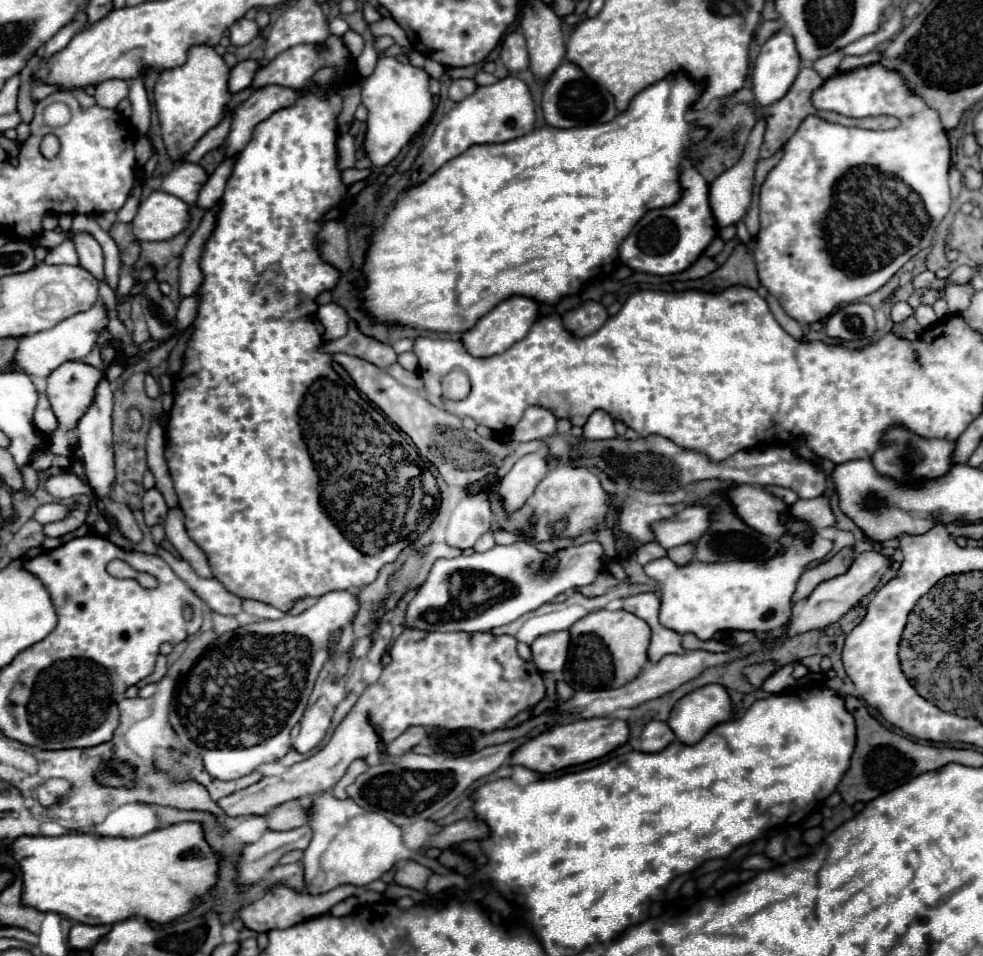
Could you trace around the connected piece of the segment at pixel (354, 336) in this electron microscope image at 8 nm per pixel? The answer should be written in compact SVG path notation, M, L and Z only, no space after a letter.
M353 320L349 324L349 332L343 338L331 340L329 344L325 344L323 350L333 352L333 354L343 352L349 356L357 356L357 358L363 358L363 360L379 366L379 368L387 368L389 364L393 364L397 360L393 346L383 344L371 336L365 336Z

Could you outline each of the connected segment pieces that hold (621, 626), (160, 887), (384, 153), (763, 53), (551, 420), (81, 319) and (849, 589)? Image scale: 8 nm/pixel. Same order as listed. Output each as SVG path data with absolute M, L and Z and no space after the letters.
M625 610L591 612L585 618L577 620L569 628L569 634L571 634L571 644L565 668L567 676L563 676L563 680L573 690L619 688L631 682L649 660L647 648L649 648L651 628L647 626L645 620Z
M183 822L183 824L175 824L175 826L167 826L155 832L149 832L145 836L139 838L123 838L123 836L99 836L95 832L67 832L63 836L19 836L9 844L9 854L15 858L15 862L21 868L21 876L23 876L23 886L21 886L21 904L35 908L39 912L55 912L61 914L69 920L81 922L81 924L89 924L89 926L99 926L99 924L117 924L123 922L131 916L141 916L159 924L165 922L173 922L175 918L187 914L197 900L215 884L217 880L217 854L209 848L209 844L203 838L203 828L201 824L195 822Z
M381 56L377 60L375 72L363 82L361 102L369 110L365 152L371 158L373 166L387 166L411 140L411 136L419 132L419 104L421 104L421 120L427 122L431 116L433 96L429 92L429 74L413 64L403 64L391 56Z
M789 30L775 32L759 50L753 68L753 94L757 104L769 106L781 100L799 74L801 60Z
M529 406L519 420L517 426L513 426L511 440L515 442L529 442L535 438L549 438L557 430L557 418L551 410L543 406Z
M99 300L91 310L71 316L61 324L57 324L55 328L49 328L47 332L37 332L19 338L13 356L13 368L35 378L47 378L59 364L69 360L81 360L83 356L87 356L105 328L107 328L107 306Z
M863 552L863 554L859 554L855 558L853 566L845 574L821 582L813 590L813 594L801 602L801 612L799 612L797 618L791 620L791 628L789 628L787 636L795 636L799 632L813 630L813 628L825 628L827 624L837 622L845 612L849 612L863 596L867 596L879 584L881 576L885 574L885 570L889 566L891 566L891 558L887 558L887 556L879 554L879 552Z

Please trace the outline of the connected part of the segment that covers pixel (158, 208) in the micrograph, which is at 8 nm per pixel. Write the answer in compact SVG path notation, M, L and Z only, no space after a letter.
M151 192L131 222L137 240L169 240L189 222L189 206L167 192Z

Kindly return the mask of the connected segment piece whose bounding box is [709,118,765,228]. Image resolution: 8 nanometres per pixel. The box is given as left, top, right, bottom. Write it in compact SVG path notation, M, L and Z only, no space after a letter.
M759 118L757 124L755 124L755 128L749 134L749 142L747 142L747 148L745 148L741 160L733 168L729 168L727 172L723 172L711 184L711 190L709 190L711 210L713 210L713 216L715 216L717 224L719 224L719 228L737 224L745 216L745 212L749 208L751 192L753 192L753 170L755 170L755 164L757 164L757 158L759 158L759 146L763 142L763 132L765 132L765 118Z

